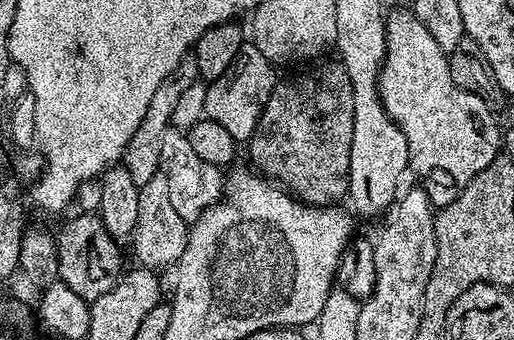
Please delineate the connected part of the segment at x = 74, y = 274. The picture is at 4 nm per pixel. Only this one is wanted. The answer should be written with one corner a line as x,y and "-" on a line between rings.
77,213
64,226
64,231
56,238
56,255
58,256
58,278
78,292
90,304
98,296
110,292
122,277
120,270
121,247
106,232
102,220
95,213

